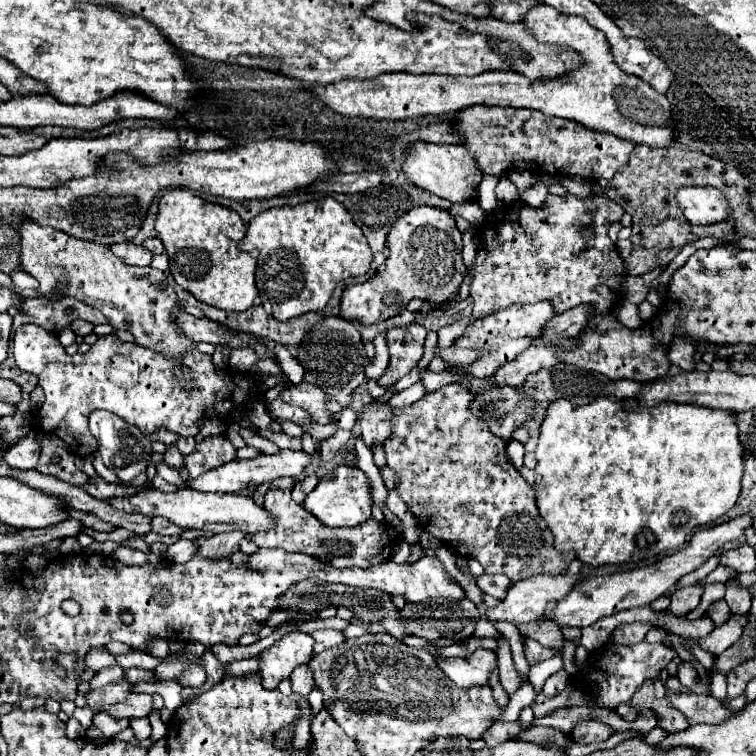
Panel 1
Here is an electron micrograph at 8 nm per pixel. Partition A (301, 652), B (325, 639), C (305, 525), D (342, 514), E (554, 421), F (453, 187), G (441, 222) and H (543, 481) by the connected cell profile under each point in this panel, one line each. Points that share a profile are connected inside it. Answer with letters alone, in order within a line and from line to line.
A
B
C
D
E H
F
G

